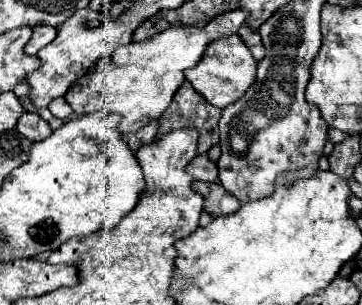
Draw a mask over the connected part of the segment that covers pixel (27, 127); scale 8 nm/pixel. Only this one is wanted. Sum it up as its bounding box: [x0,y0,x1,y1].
[17,113,53,141]

